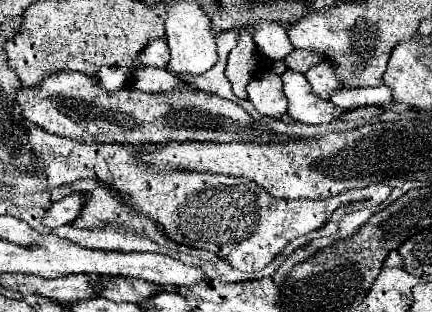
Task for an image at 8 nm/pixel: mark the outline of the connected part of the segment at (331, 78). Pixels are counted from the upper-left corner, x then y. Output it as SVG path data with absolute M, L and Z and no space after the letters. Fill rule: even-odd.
M324 61L320 65L314 65L308 73L306 73L308 83L312 85L312 93L318 95L320 99L328 101L330 91L338 89L340 83L336 79L336 75L332 75L332 67L328 67Z

